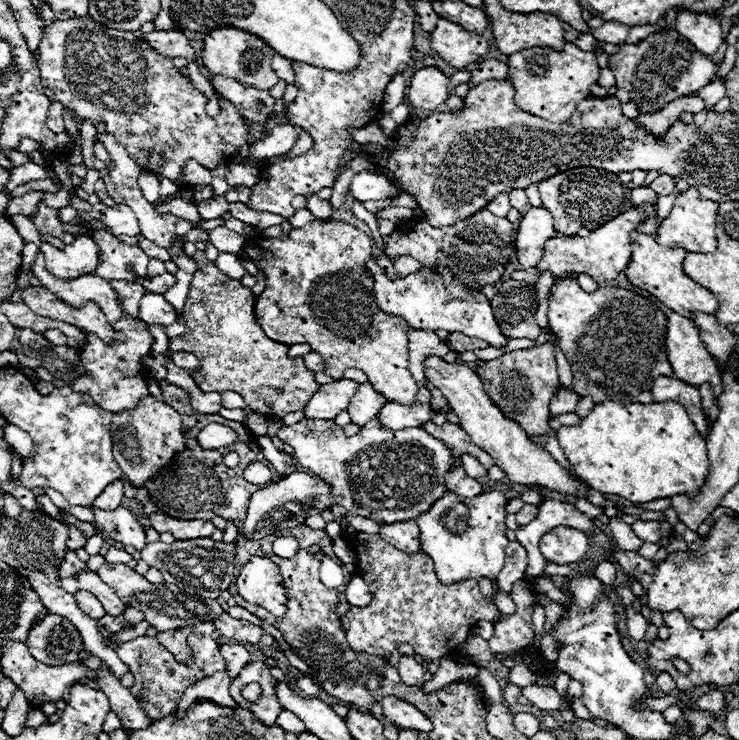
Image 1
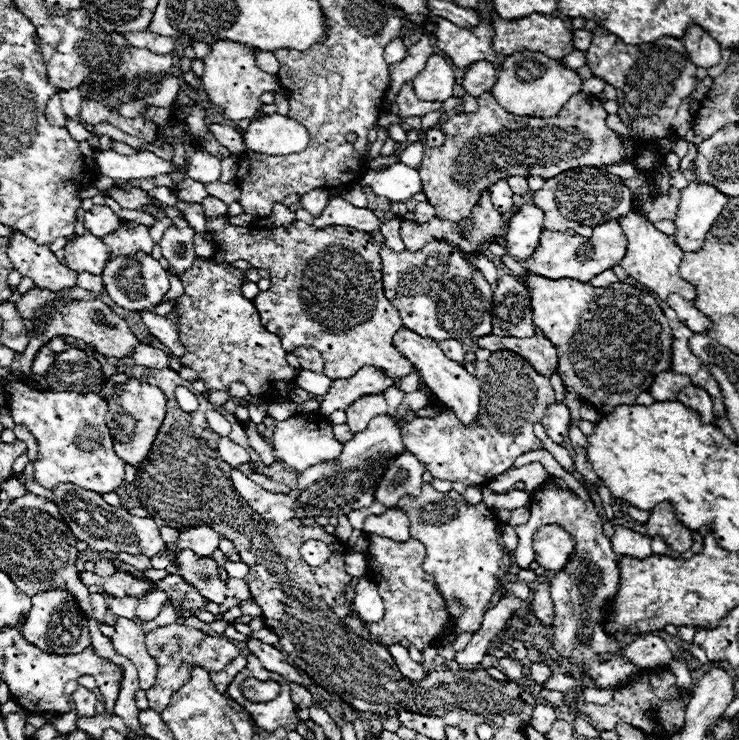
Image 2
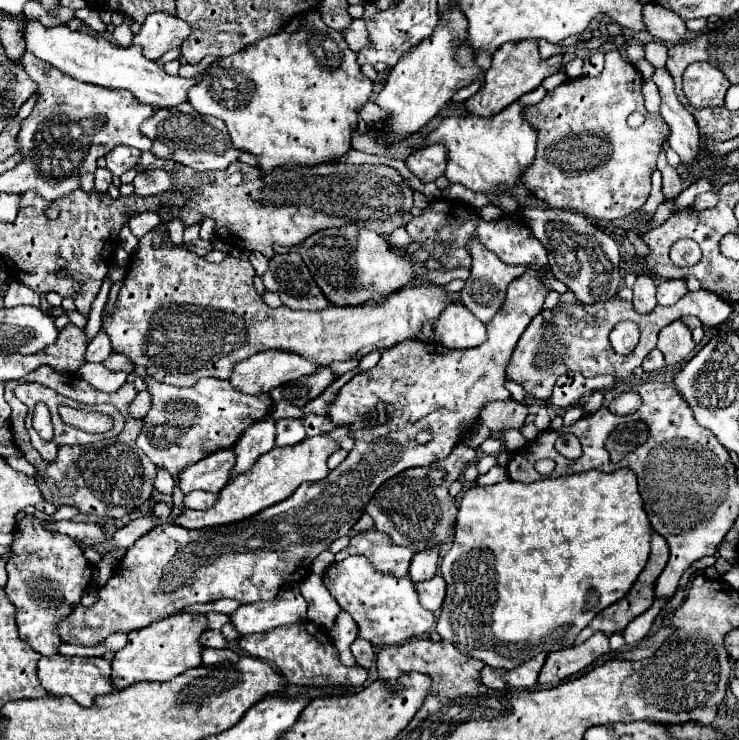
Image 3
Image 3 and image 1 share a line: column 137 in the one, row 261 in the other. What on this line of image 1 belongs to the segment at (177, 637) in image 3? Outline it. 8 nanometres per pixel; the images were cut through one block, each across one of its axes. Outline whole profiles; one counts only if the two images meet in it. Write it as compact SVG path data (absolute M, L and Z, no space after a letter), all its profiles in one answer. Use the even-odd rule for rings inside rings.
M636 232L630 238L632 238L632 258L630 258L630 266L624 272L626 272L628 280L634 286L650 292L664 306L678 312L680 316L692 318L692 312L716 314L716 310L718 310L716 296L710 290L696 284L692 278L688 278L688 274L682 270L686 250L682 250L682 248L664 248L652 236L640 234L640 232Z

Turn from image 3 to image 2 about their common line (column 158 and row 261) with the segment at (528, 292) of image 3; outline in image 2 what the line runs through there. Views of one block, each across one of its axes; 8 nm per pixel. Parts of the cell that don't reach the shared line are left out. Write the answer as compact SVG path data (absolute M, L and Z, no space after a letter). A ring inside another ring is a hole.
M616 220L594 228L594 234L590 238L576 234L574 230L566 230L564 234L558 234L558 232L550 232L544 228L540 234L538 248L534 250L530 258L524 260L524 266L528 272L550 278L550 280L572 278L572 280L588 282L594 276L602 274L604 270L620 264L624 254L626 254L626 236Z

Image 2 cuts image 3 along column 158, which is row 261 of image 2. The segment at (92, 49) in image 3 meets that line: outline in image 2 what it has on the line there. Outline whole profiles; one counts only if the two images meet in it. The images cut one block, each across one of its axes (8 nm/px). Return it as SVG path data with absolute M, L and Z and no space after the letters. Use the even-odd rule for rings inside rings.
M84 234L76 236L66 246L66 266L76 272L90 272L100 276L110 258L110 246L102 238Z

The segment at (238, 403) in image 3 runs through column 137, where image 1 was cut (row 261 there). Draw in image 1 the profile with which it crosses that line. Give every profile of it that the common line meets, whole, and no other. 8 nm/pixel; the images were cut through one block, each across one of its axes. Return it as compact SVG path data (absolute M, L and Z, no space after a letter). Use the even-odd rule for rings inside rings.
M440 254L440 272L434 276L430 270L422 268L418 274L410 274L406 278L396 278L388 280L384 270L376 264L376 260L368 260L366 266L376 272L376 284L374 284L374 298L378 308L384 314L400 316L402 320L408 322L410 328L414 330L458 330L462 334L470 334L472 338L480 338L488 342L492 348L504 348L508 344L508 338L502 334L500 326L496 324L496 318L492 314L492 306L486 300L482 292L470 290L462 286L446 268L444 256Z

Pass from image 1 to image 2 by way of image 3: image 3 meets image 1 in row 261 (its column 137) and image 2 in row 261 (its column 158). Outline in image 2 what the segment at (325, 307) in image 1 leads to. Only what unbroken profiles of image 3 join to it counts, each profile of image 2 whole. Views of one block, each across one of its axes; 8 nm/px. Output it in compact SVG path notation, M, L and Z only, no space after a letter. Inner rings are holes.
M226 216L208 218L208 232L212 232L214 244L224 252L224 260L232 264L234 260L246 260L254 268L264 268L270 272L272 286L254 298L254 306L260 312L262 326L282 340L286 352L298 346L316 348L326 362L326 376L330 380L350 378L364 364L378 366L392 374L392 378L404 378L414 368L408 358L404 358L394 346L392 336L402 328L402 320L392 302L384 296L382 288L382 258L378 254L380 246L372 240L368 232L350 226L328 226L314 228L304 222L292 222L290 228L276 226L272 230L252 230L240 228L226 222Z

